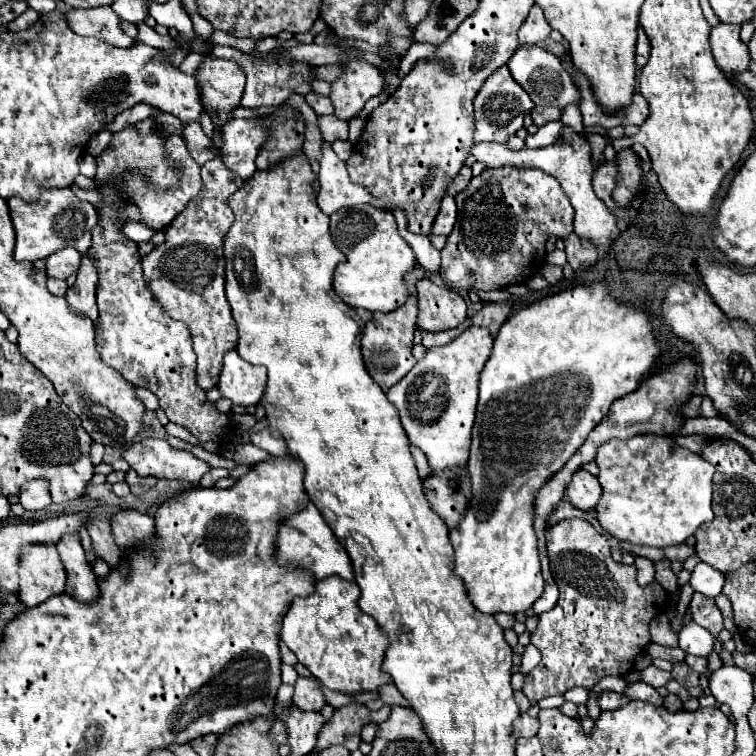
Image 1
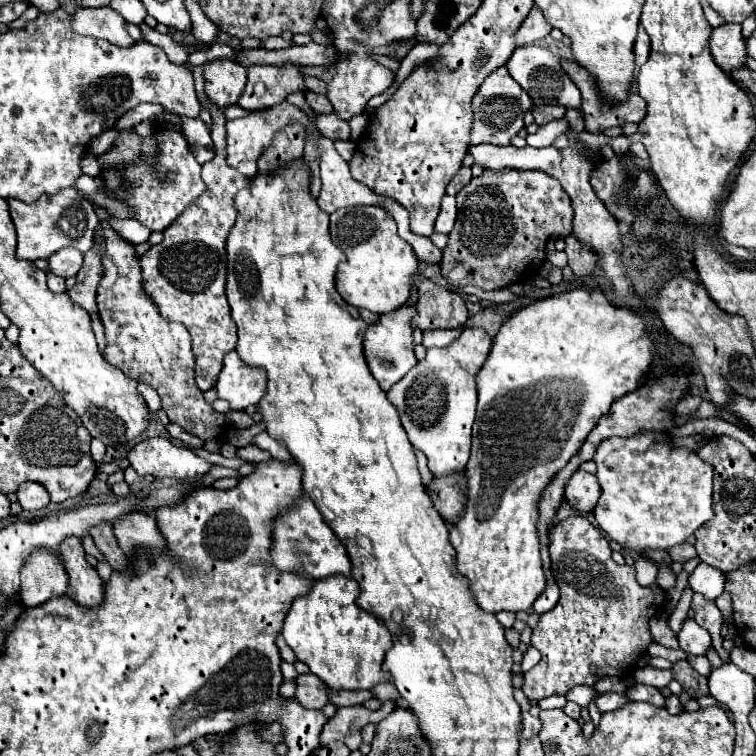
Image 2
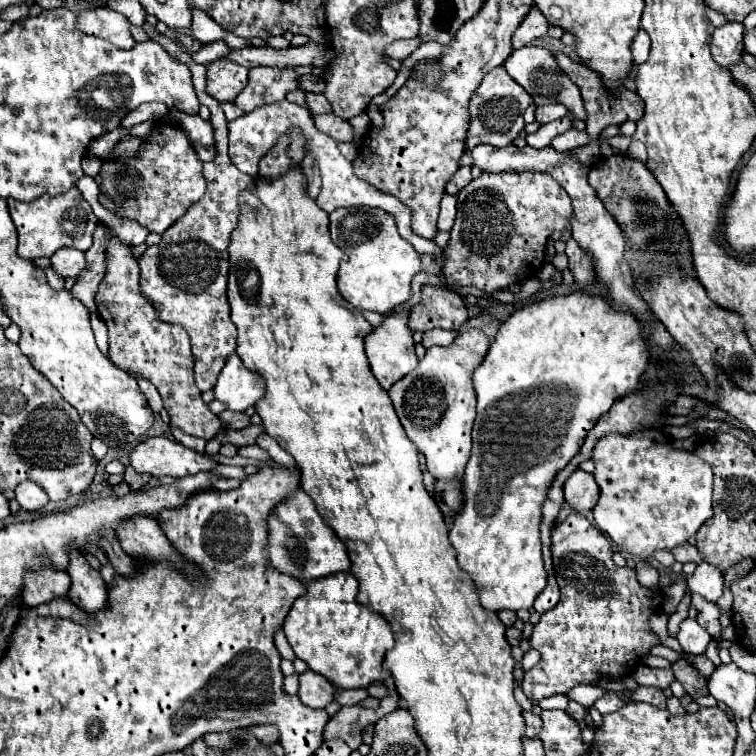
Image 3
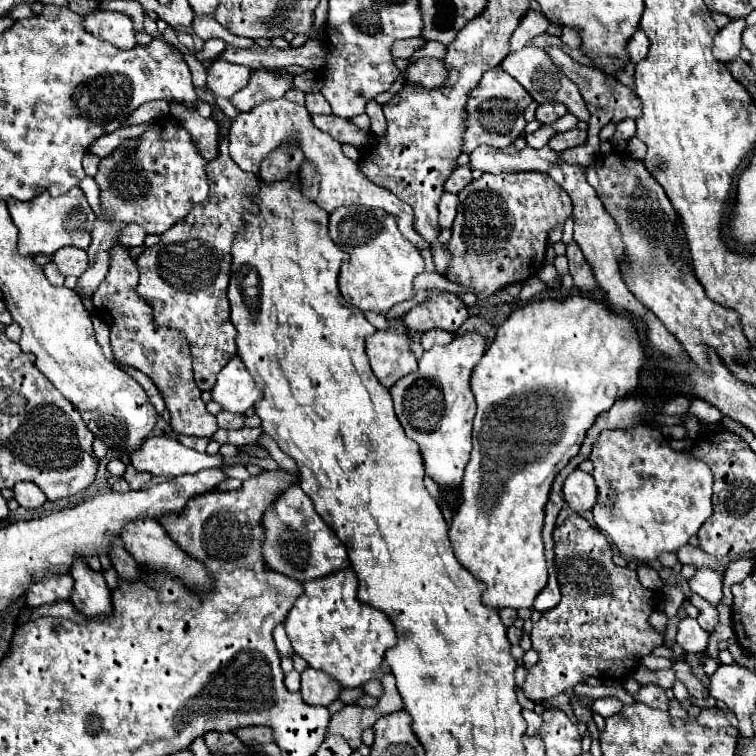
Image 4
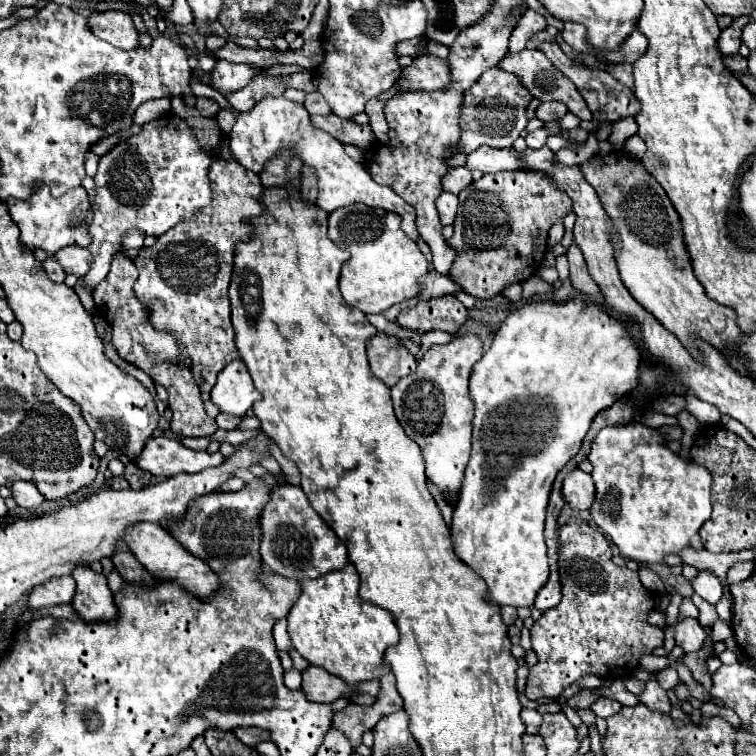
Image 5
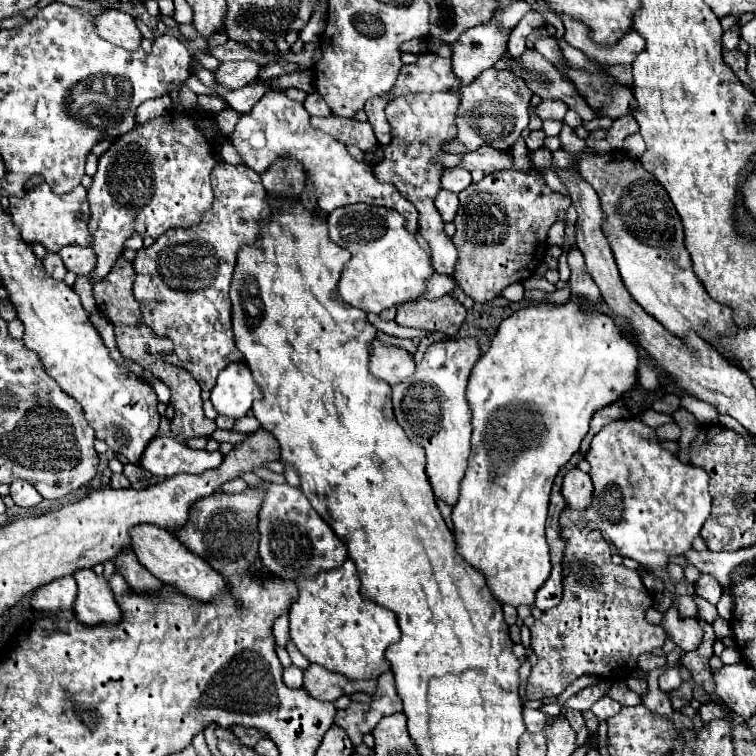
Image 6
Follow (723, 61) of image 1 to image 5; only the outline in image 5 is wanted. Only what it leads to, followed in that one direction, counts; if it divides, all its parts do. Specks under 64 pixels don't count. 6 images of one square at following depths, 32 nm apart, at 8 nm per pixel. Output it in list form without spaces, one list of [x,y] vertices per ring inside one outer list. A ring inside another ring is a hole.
[[[749,15],[740,16],[740,18],[734,20],[734,24],[732,24],[730,28],[722,30],[720,40],[718,40],[718,50],[720,50],[722,56],[724,56],[724,54],[736,54],[736,52],[739,52],[742,44],[740,40],[742,28],[748,24],[748,20],[750,20]]]

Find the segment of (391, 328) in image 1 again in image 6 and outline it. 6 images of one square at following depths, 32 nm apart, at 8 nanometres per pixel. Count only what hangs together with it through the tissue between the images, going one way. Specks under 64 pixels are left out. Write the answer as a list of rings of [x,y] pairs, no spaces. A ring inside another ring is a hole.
[[[378,340],[372,342],[372,358],[370,358],[370,372],[380,380],[388,382],[390,386],[400,384],[402,380],[414,374],[414,360],[402,348],[386,346]]]

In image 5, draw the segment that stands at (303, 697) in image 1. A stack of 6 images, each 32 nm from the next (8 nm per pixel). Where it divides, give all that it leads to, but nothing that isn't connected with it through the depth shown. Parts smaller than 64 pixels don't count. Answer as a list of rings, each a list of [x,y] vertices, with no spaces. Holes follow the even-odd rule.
[[[308,666],[302,672],[302,690],[308,700],[314,702],[334,702],[350,692],[366,692],[370,696],[378,694],[378,680],[368,680],[360,684],[348,684],[338,676],[332,676],[320,666]]]

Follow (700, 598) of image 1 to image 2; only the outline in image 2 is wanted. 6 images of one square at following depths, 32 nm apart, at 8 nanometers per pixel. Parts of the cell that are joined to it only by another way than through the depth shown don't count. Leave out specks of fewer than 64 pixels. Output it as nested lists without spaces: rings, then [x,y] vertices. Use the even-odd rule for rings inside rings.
[[[694,594],[694,598],[692,598],[692,608],[694,608],[694,612],[696,612],[694,620],[696,620],[702,628],[706,628],[706,630],[710,632],[710,636],[712,636],[712,645],[720,658],[725,663],[730,662],[729,652],[722,646],[723,639],[722,636],[720,636],[722,614],[720,614],[718,606],[716,606],[714,602],[706,600],[704,596]]]

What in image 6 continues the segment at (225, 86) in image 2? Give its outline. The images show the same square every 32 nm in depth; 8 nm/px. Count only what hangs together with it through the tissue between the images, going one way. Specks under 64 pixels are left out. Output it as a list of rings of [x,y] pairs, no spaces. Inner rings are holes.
[[[254,60],[242,62],[225,61],[220,62],[220,68],[216,70],[216,80],[226,88],[242,88],[256,80],[260,72],[260,64]]]

